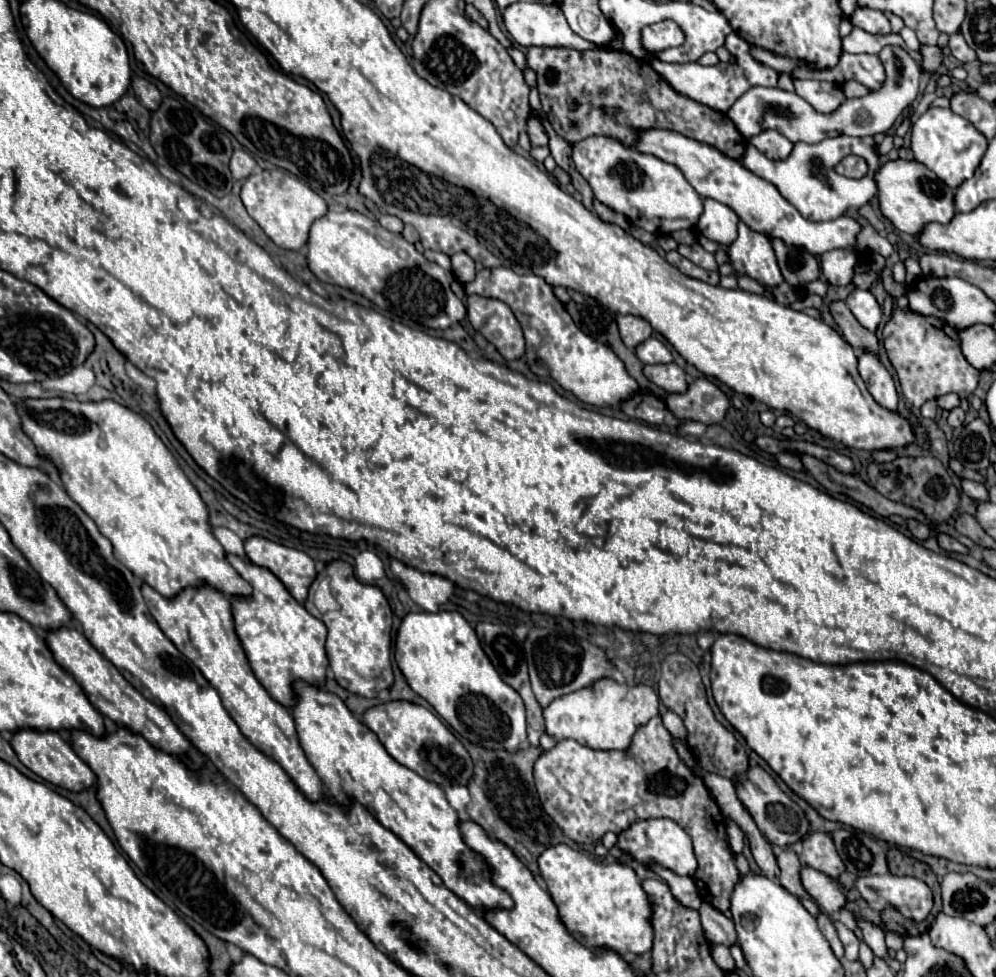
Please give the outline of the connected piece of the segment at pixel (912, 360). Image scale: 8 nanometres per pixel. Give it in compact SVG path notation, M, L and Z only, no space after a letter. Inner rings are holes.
M895 307L891 321L883 329L883 339L887 357L893 369L897 371L901 391L907 403L919 409L929 399L937 399L947 393L957 393L963 399L965 413L969 411L969 397L977 389L979 371L973 369L963 357L959 347L959 335L951 325L935 317L925 317L913 311L907 313Z

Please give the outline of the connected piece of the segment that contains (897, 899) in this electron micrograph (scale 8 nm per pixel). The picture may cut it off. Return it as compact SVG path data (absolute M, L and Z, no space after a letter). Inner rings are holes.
M891 873L867 875L859 877L855 887L873 909L895 907L913 921L923 921L933 907L931 889L915 877L897 877Z

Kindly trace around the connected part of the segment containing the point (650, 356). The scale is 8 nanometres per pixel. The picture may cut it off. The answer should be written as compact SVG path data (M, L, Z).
M649 337L643 345L639 345L635 349L635 353L645 365L657 365L657 363L671 363L673 361L673 355L667 349L667 345L661 343L659 339L653 339L653 337Z

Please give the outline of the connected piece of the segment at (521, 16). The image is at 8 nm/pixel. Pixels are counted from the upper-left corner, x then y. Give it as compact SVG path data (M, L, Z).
M513 3L505 9L503 21L515 43L523 47L567 47L567 49L595 49L593 43L585 41L577 33L571 31L567 19L559 5L541 5L541 3Z

